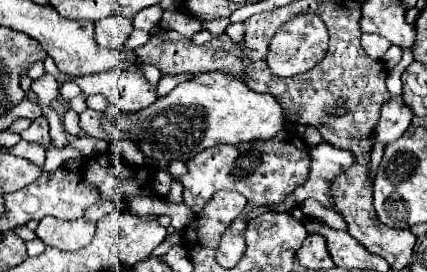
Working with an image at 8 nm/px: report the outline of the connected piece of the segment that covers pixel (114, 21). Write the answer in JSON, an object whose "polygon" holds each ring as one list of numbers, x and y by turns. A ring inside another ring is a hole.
{"polygon":[[106,16,96,22,96,42,102,48,118,50,126,44,132,30,134,30,132,20,118,18,118,16]]}

